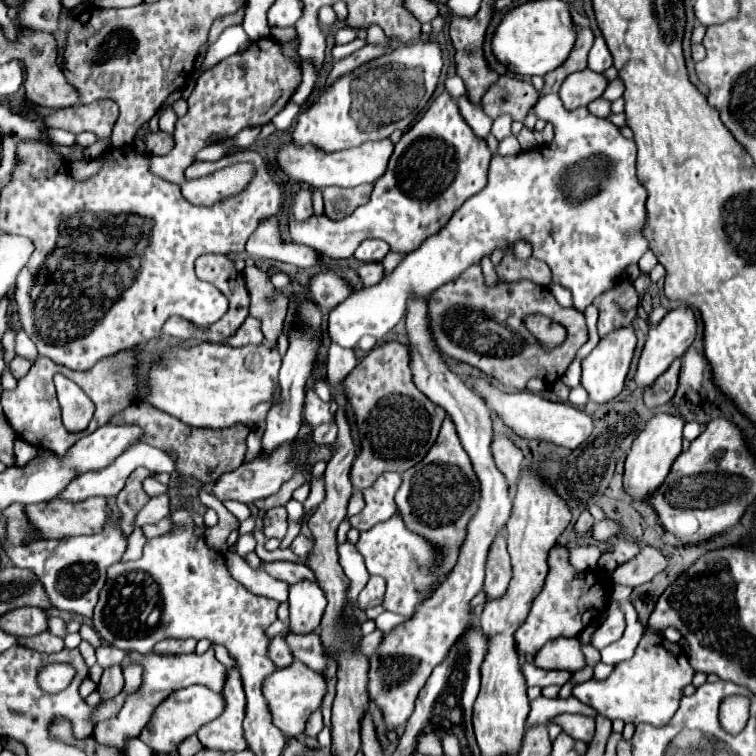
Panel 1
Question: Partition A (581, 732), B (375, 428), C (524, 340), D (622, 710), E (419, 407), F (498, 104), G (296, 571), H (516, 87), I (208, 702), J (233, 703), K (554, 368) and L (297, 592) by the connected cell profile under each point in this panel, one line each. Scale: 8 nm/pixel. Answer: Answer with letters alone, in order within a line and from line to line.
A
B E
C K
D
F H
G
I
J
L

